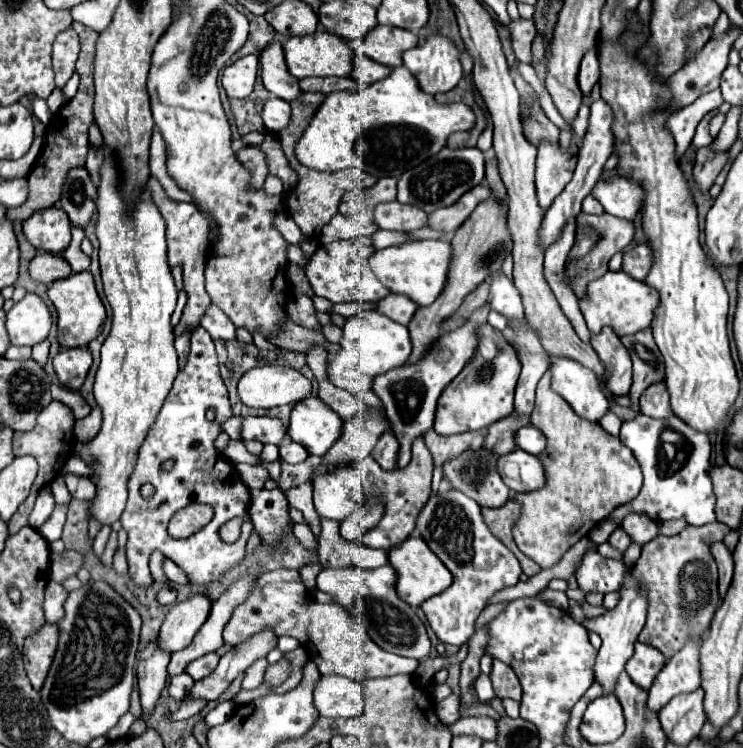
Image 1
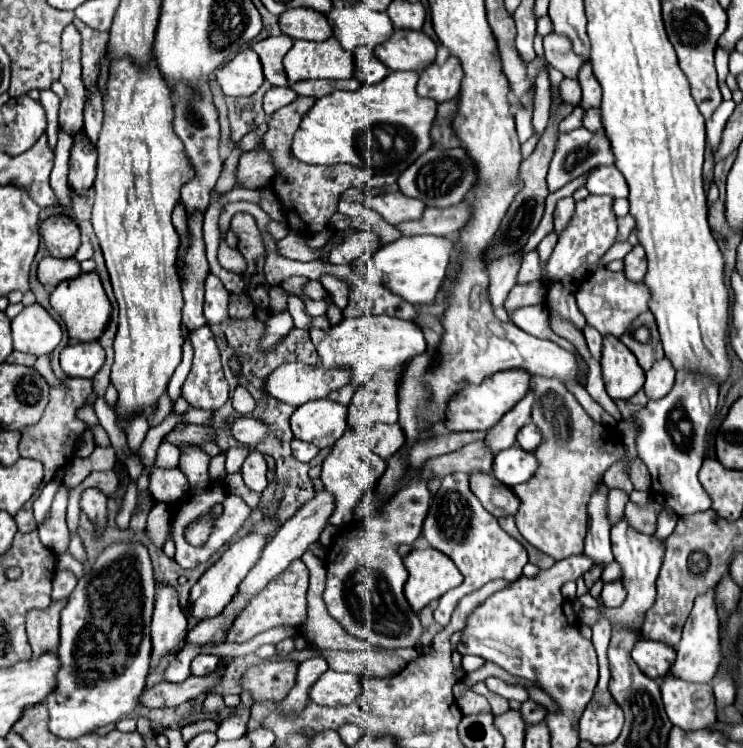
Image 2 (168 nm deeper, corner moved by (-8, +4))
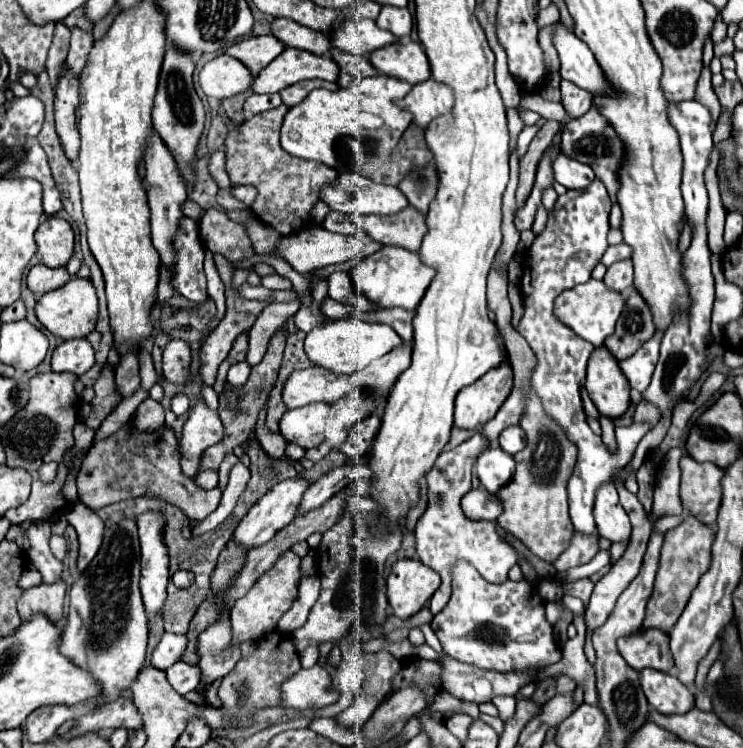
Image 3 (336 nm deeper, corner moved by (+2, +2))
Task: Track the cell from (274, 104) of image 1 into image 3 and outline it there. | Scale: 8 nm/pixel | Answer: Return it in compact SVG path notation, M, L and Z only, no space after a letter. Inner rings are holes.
M252 94L246 102L244 102L244 114L246 118L252 118L254 114L278 108L282 104L280 94Z

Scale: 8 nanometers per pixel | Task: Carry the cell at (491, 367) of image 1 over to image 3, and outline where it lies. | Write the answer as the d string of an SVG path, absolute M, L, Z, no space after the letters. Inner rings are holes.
M502 364L496 370L486 372L472 386L462 388L456 396L454 424L458 428L478 430L492 420L498 408L506 402L506 396L514 388L514 376L510 364Z

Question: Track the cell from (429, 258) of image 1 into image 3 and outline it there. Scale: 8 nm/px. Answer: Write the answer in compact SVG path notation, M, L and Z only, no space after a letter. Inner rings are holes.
M382 246L378 252L372 256L362 258L356 268L352 270L352 280L358 288L358 292L368 298L376 308L406 308L406 310L416 310L426 288L430 286L434 278L434 268L422 264L418 252L410 252L406 248L398 246Z

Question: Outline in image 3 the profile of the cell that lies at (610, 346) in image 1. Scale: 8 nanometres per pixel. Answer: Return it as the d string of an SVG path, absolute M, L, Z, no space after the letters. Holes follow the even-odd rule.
M606 346L592 352L584 386L602 416L618 418L630 406L630 384L626 384L626 376L622 376L618 360Z

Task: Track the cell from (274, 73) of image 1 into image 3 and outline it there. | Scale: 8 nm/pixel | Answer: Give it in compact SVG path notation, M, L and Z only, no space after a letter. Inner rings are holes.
M272 34L268 36L250 36L226 48L226 54L238 58L252 76L258 76L286 46Z

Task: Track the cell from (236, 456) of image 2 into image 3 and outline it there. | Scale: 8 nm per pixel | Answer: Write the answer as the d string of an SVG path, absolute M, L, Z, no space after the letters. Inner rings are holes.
M202 470L194 482L204 488L204 490L210 490L210 488L216 488L218 486L218 470Z

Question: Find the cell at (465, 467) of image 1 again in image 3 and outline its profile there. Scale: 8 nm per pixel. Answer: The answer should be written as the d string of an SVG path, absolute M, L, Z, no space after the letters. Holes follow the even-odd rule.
M472 488L468 494L462 498L462 510L470 520L492 520L502 514L502 504L498 496L486 492L486 488Z

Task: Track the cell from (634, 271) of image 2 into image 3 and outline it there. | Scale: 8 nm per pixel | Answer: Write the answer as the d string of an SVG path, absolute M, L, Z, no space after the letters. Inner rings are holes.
M620 260L620 262L614 262L606 276L604 276L604 282L608 288L612 290L618 290L618 292L624 292L628 286L632 286L632 260Z

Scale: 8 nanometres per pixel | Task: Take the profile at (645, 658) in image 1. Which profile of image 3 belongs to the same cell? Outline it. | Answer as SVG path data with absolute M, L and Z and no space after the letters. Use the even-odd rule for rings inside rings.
M656 628L638 630L630 636L620 638L618 652L630 664L630 668L642 672L644 668L668 672L674 666L670 648L668 648L668 634Z

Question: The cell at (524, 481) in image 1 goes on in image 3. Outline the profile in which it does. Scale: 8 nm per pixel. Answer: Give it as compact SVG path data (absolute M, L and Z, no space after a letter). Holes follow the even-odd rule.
M494 446L494 448L486 448L478 462L476 462L476 474L480 478L480 484L496 494L502 486L506 486L514 474L514 466L516 460L514 456L510 456L508 452L504 452L502 448Z

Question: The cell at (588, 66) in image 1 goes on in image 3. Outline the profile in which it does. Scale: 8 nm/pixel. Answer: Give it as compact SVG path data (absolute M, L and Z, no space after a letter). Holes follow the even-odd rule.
M568 80L560 82L560 90L562 90L562 104L564 104L566 112L570 114L570 118L578 118L590 110L590 106L592 106L590 92L578 88L576 84L570 84Z

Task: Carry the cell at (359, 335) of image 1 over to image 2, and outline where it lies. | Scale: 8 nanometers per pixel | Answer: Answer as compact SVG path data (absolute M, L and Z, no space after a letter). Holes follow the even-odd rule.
M358 316L344 318L336 326L330 326L316 346L320 362L326 368L348 368L352 372L354 384L364 384L376 370L402 366L418 354L426 352L426 340L422 330L410 322L392 316Z

